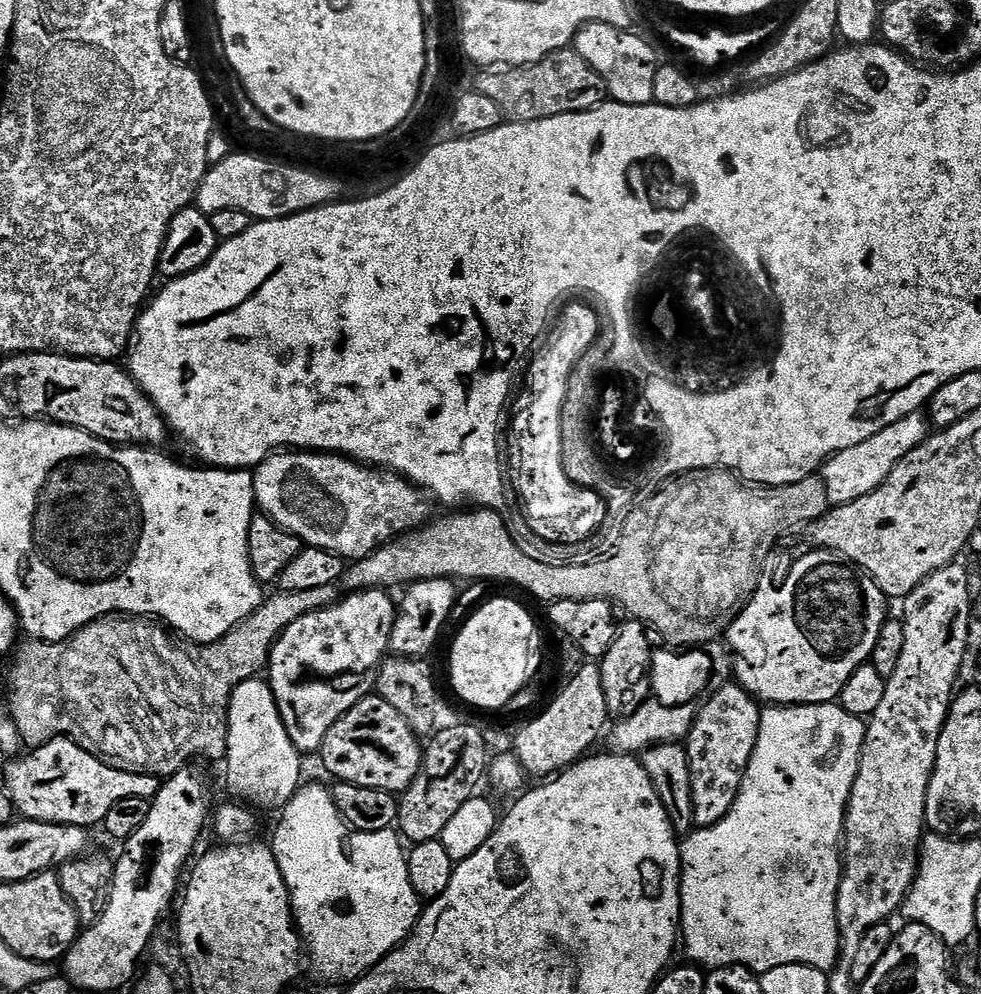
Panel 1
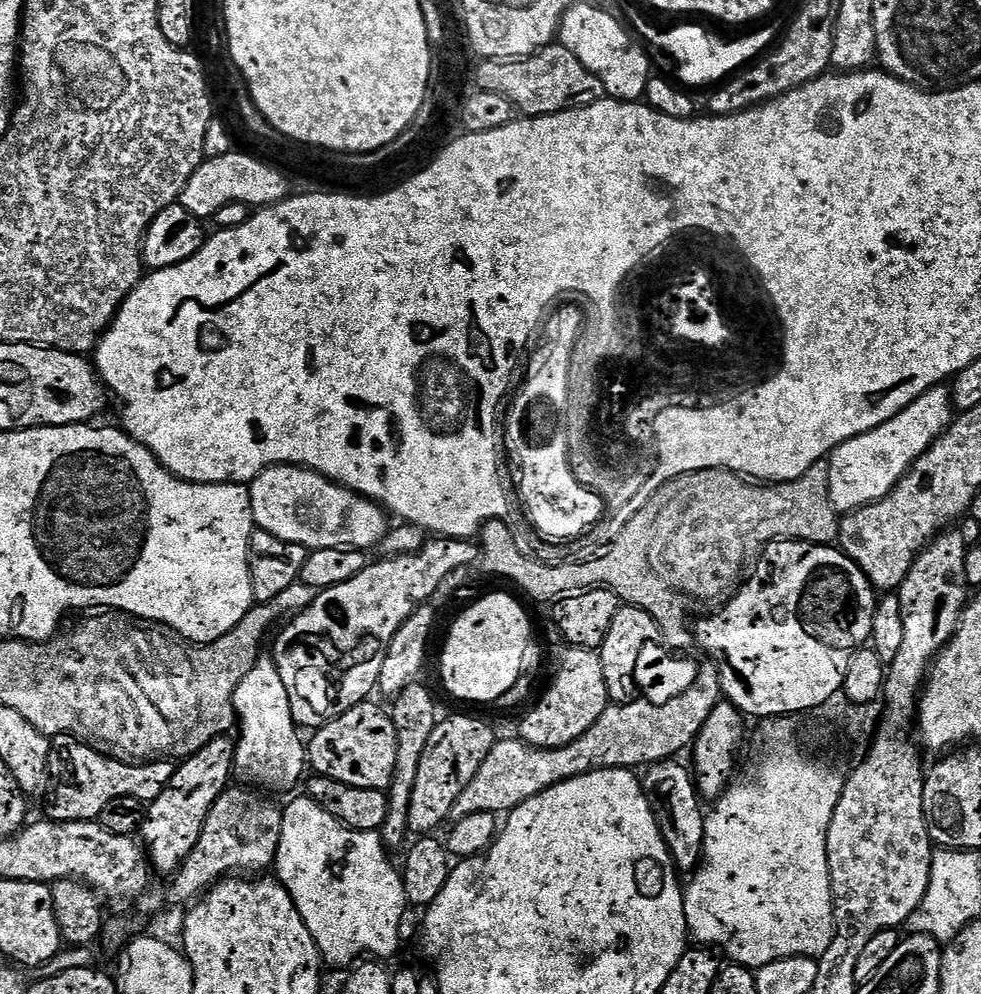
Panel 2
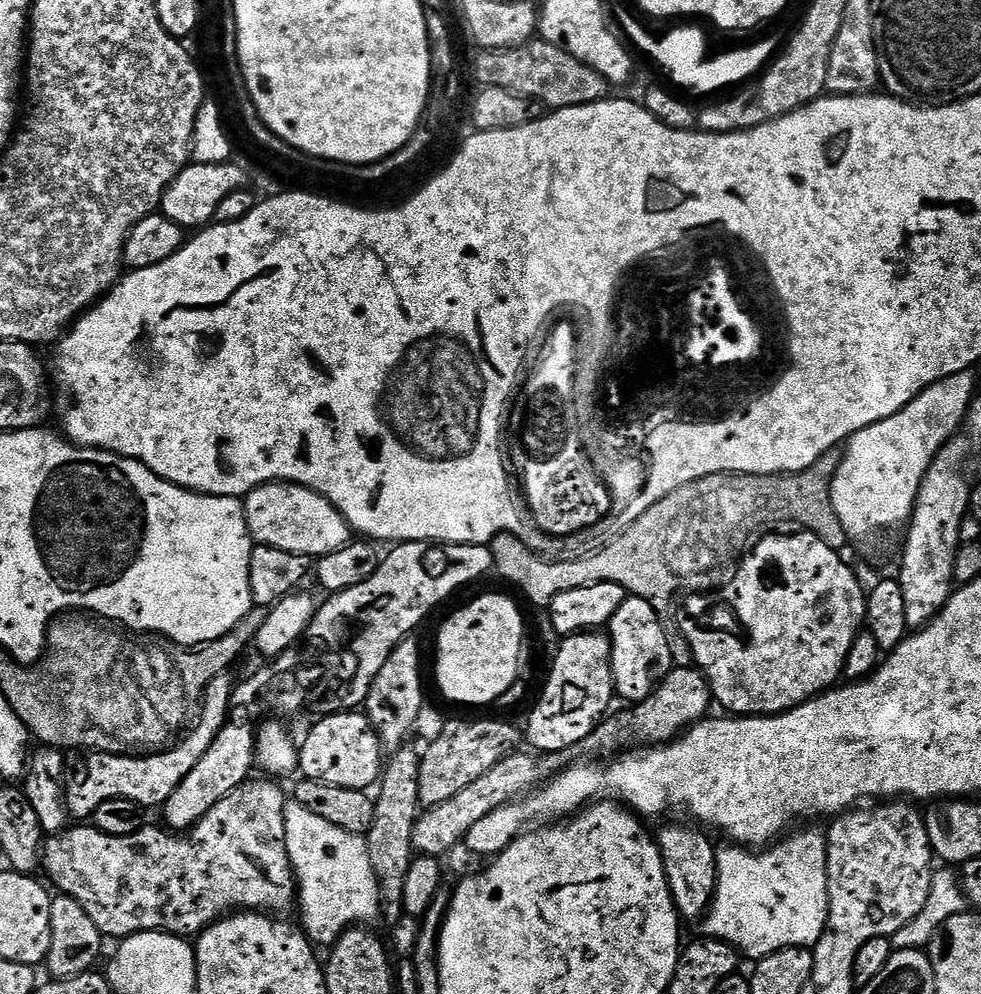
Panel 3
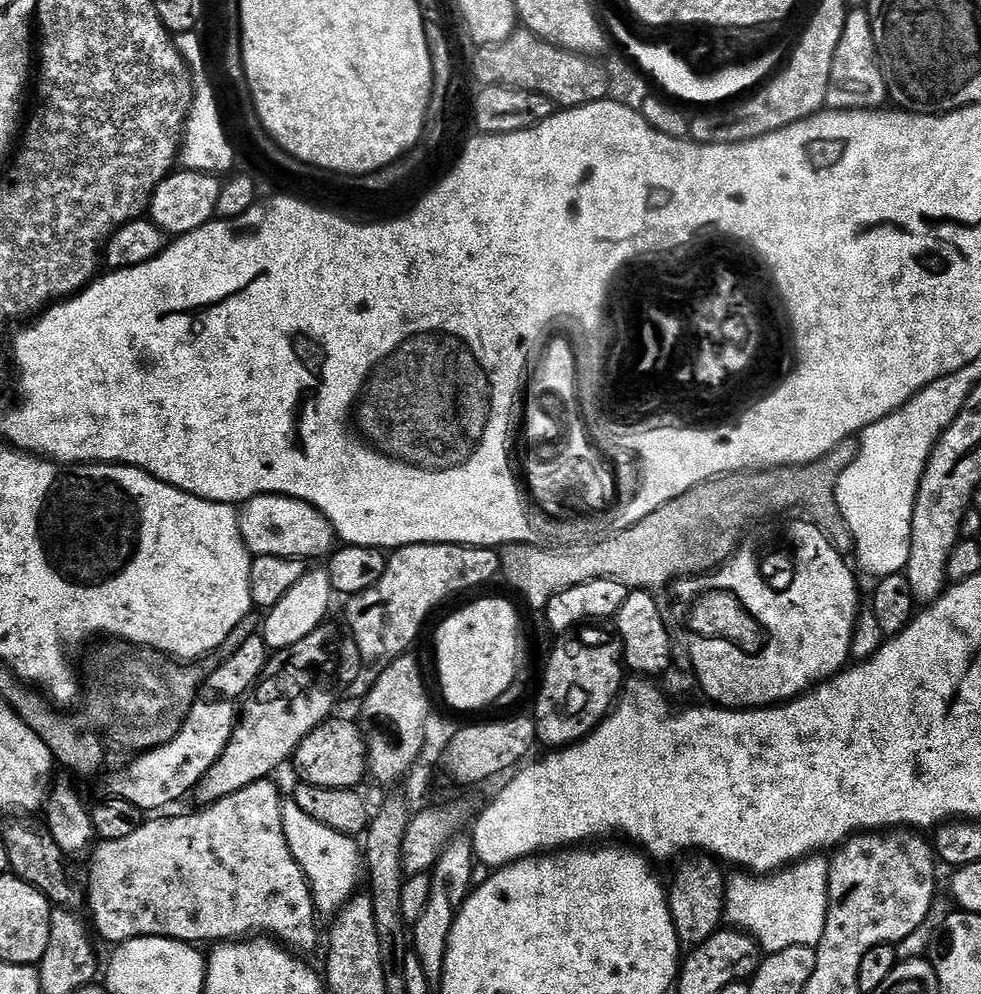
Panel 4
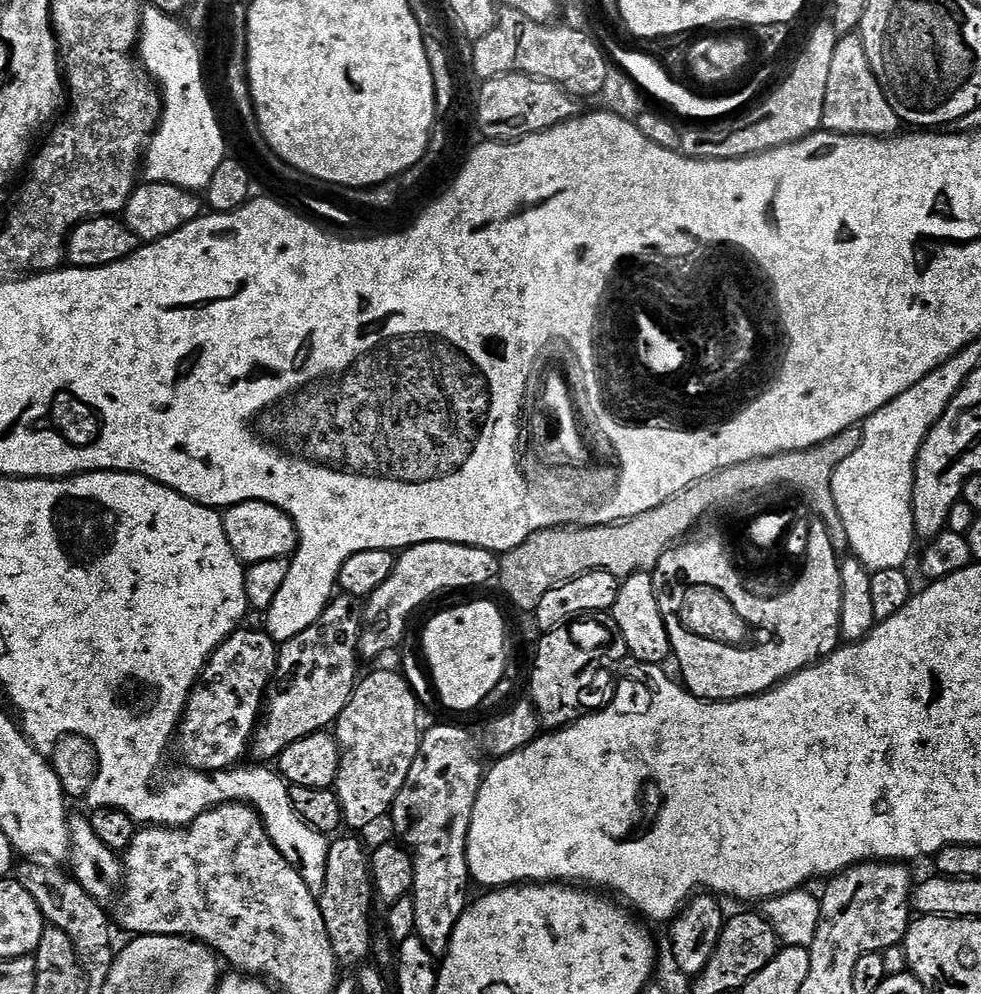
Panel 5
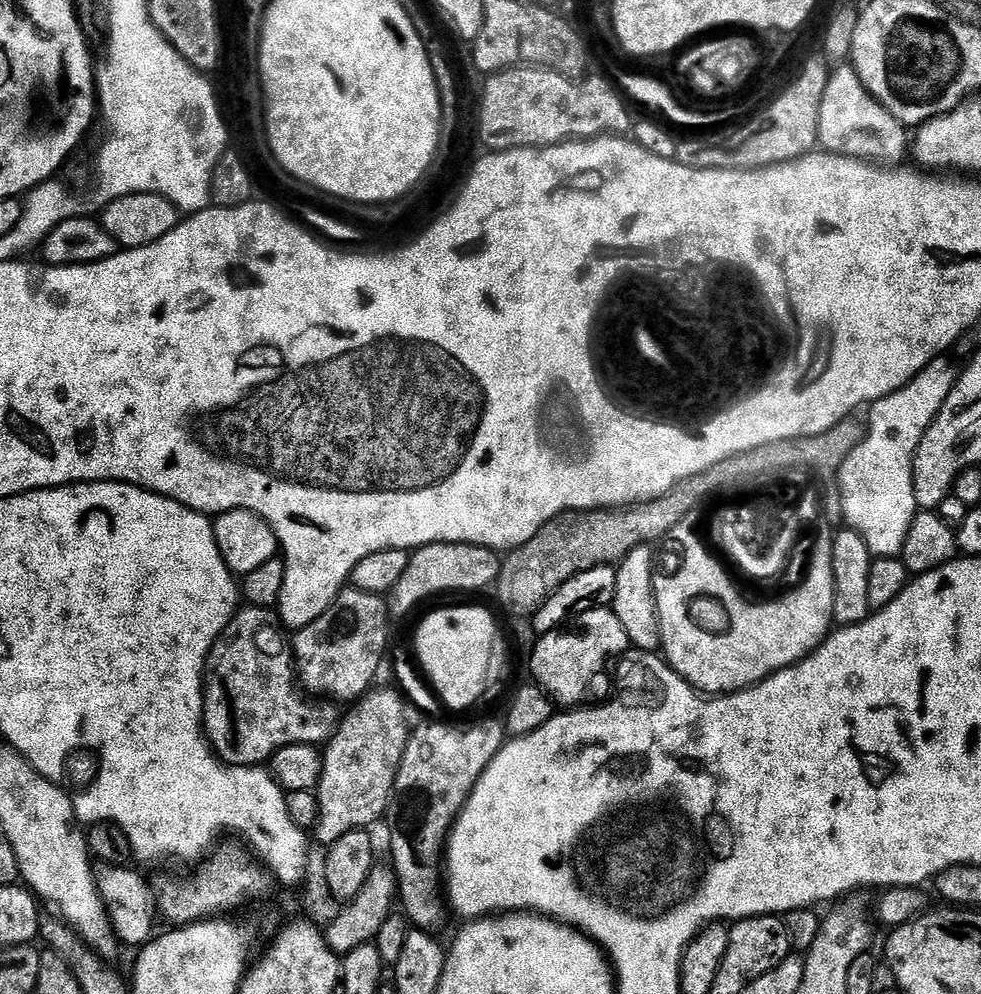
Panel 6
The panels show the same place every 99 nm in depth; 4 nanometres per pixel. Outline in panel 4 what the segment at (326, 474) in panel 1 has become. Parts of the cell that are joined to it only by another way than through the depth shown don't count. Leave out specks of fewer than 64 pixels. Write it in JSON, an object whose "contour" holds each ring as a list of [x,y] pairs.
{"contour":[[[261,494],[253,500],[243,501],[238,515],[240,537],[244,539],[244,544],[253,557],[295,556],[309,558],[308,556],[320,555],[323,557],[333,547],[334,533],[332,527],[328,525],[328,520],[314,506],[301,500],[295,500],[289,496]]]}

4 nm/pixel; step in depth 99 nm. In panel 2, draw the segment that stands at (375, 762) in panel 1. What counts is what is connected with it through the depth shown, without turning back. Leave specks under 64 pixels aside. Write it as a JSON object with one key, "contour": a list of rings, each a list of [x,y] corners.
{"contour":[[[372,703],[356,704],[329,724],[324,724],[311,733],[312,741],[309,739],[306,744],[306,760],[315,775],[329,776],[338,782],[346,782],[346,786],[362,786],[363,788],[386,790],[392,784],[398,762],[398,734],[391,715],[385,709],[383,712],[378,705]]]}

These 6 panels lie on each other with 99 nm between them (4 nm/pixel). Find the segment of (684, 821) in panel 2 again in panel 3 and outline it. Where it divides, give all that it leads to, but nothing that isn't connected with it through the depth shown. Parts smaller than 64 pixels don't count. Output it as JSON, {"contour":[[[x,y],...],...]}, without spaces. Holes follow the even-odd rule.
{"contour":[[[668,824],[659,833],[655,833],[654,839],[660,845],[662,862],[666,870],[666,878],[670,886],[672,901],[681,921],[703,921],[708,914],[708,907],[712,905],[712,899],[716,893],[716,869],[717,845],[708,841],[709,833],[699,827],[688,824]],[[689,824],[689,825],[688,825]],[[696,827],[696,828],[691,828]],[[704,831],[704,832],[699,832]]]}

